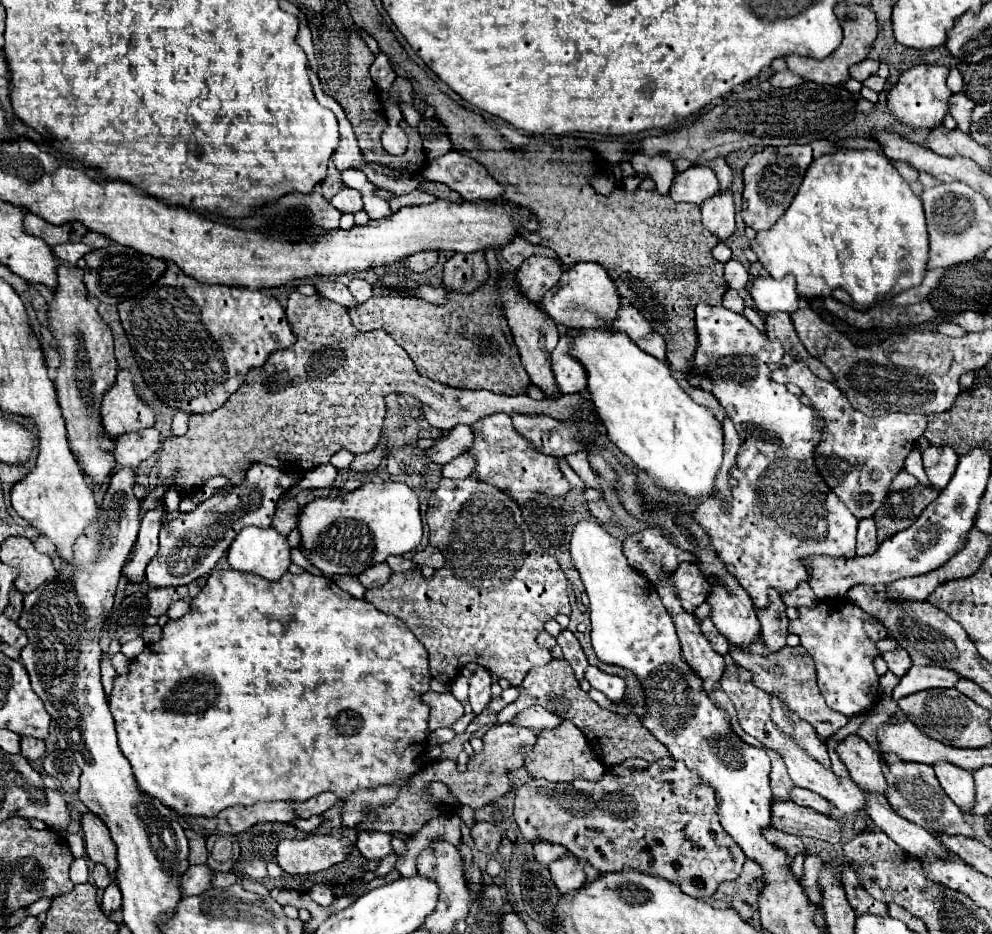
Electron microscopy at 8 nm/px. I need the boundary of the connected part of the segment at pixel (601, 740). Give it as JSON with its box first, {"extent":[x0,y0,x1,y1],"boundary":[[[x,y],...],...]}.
{"extent":[497,658,669,768],"boundary":[[[552,658],[551,662],[547,662],[545,666],[535,666],[527,672],[525,680],[519,686],[519,698],[513,704],[507,704],[499,714],[497,714],[497,724],[503,724],[507,720],[513,720],[513,716],[529,706],[543,706],[545,710],[553,712],[555,716],[559,716],[561,720],[569,720],[573,722],[589,740],[593,752],[597,754],[597,758],[609,768],[613,764],[619,764],[627,758],[643,758],[643,760],[657,760],[661,756],[669,756],[667,748],[663,748],[663,744],[659,744],[659,740],[655,740],[655,736],[651,736],[651,732],[647,732],[647,728],[643,728],[639,716],[633,712],[633,704],[629,704],[625,698],[621,700],[621,704],[629,706],[629,714],[617,714],[611,712],[607,708],[601,708],[597,702],[593,702],[589,698],[589,694],[585,694],[577,682],[577,678],[573,676],[571,666],[567,664],[567,660],[563,658]]]}

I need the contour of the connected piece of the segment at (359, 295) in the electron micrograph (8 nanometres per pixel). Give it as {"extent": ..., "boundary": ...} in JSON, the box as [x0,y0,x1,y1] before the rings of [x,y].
{"extent":[347,278,373,304],"boundary":[[[353,278],[353,280],[347,284],[347,288],[351,290],[351,294],[353,294],[353,298],[355,298],[357,304],[363,304],[363,302],[367,302],[367,300],[373,296],[371,284],[367,284],[365,280],[359,280],[359,278]]]}

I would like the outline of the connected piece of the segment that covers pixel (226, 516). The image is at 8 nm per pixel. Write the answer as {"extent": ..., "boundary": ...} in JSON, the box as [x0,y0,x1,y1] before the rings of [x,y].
{"extent":[147,464,299,588],"boundary":[[[253,464],[245,474],[243,484],[233,484],[225,494],[215,494],[209,500],[197,504],[193,512],[179,514],[167,520],[159,532],[159,552],[147,564],[147,582],[151,588],[185,586],[213,570],[235,536],[247,526],[269,528],[279,496],[283,496],[299,476],[285,474],[279,468],[267,464]]]}

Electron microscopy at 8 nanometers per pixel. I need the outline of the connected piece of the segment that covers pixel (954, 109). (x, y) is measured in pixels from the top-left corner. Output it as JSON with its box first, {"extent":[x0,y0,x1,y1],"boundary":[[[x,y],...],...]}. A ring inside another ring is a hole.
{"extent":[949,94,975,132],"boundary":[[[953,94],[949,100],[949,114],[957,122],[957,128],[961,132],[969,132],[969,122],[971,122],[971,112],[975,108],[975,102],[969,100],[965,94]]]}

